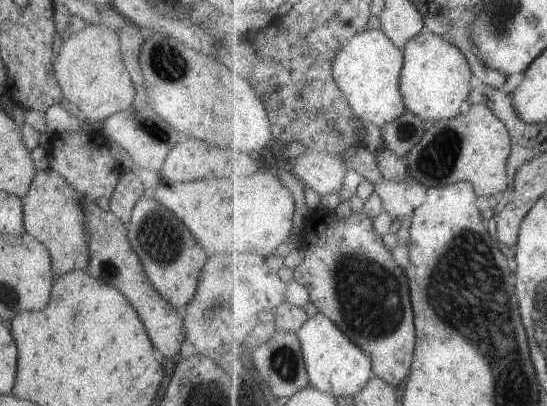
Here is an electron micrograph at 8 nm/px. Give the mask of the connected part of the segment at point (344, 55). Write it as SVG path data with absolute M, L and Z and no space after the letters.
M381 29L365 30L349 39L334 58L334 77L337 84L348 98L350 106L356 112L356 116L363 123L372 123L377 127L388 125L399 118L408 108L401 92L400 80L404 68L404 49L401 49Z

